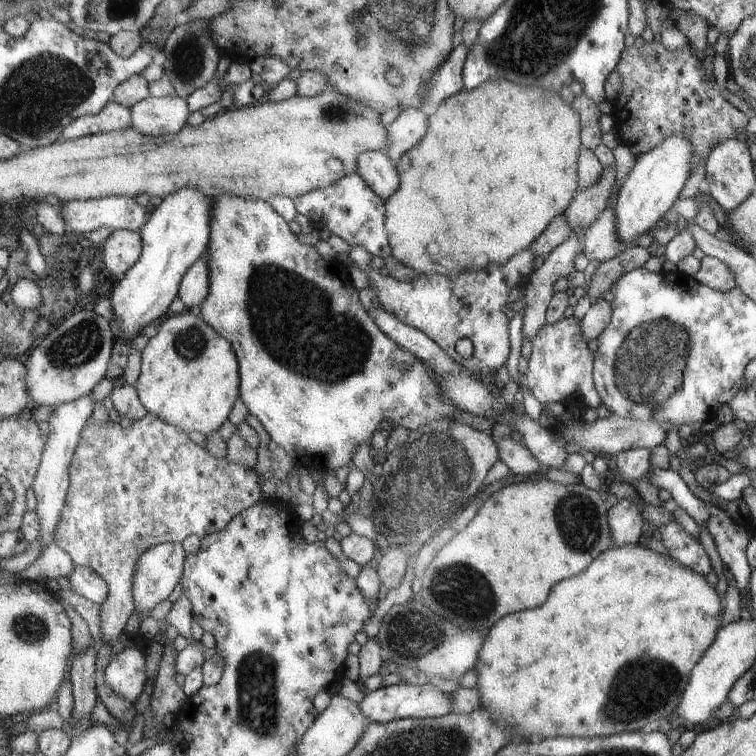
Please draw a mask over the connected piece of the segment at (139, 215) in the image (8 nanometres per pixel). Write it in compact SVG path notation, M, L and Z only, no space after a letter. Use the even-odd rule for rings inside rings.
M106 196L105 198L89 199L82 201L66 201L60 205L60 213L64 218L66 232L72 234L82 234L82 232L91 232L106 226L111 231L132 230L139 232L146 224L146 214L150 209L140 206L132 196Z

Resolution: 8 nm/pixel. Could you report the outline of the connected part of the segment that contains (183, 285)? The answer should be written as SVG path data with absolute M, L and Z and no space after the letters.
M206 253L188 270L180 282L180 300L187 309L197 310L208 296L210 272Z

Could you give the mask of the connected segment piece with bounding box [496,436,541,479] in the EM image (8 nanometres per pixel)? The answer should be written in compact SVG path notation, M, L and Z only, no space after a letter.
M510 436L499 441L500 460L504 461L510 472L523 479L540 470L540 462L532 456L532 452L519 442L514 442Z

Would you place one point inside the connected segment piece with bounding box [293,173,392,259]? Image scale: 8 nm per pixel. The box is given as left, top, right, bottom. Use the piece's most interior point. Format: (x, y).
(349, 208)

